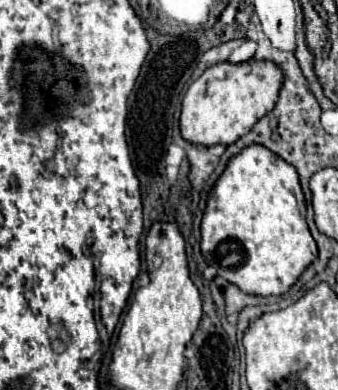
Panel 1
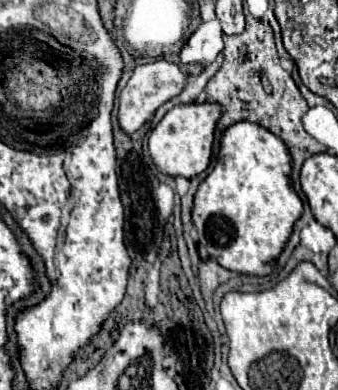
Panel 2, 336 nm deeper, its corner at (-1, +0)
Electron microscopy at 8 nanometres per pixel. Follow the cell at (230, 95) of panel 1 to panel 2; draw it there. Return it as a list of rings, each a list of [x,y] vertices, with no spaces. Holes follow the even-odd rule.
[[[189,102],[177,104],[171,108],[163,120],[153,128],[149,136],[149,152],[157,168],[171,176],[185,176],[193,178],[201,174],[213,154],[213,140],[215,140],[215,126],[223,114],[223,108],[217,102]]]

